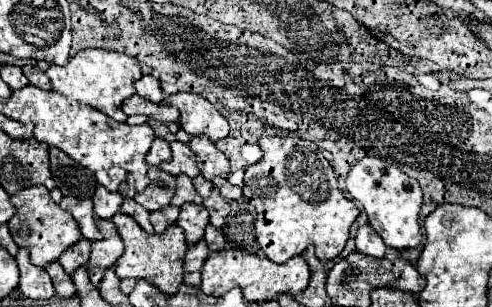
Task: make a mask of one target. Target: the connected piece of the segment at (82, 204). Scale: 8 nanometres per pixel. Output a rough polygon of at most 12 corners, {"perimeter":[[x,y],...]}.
{"perimeter":[[63,198],[59,204],[79,224],[83,238],[103,240],[89,198]]}

